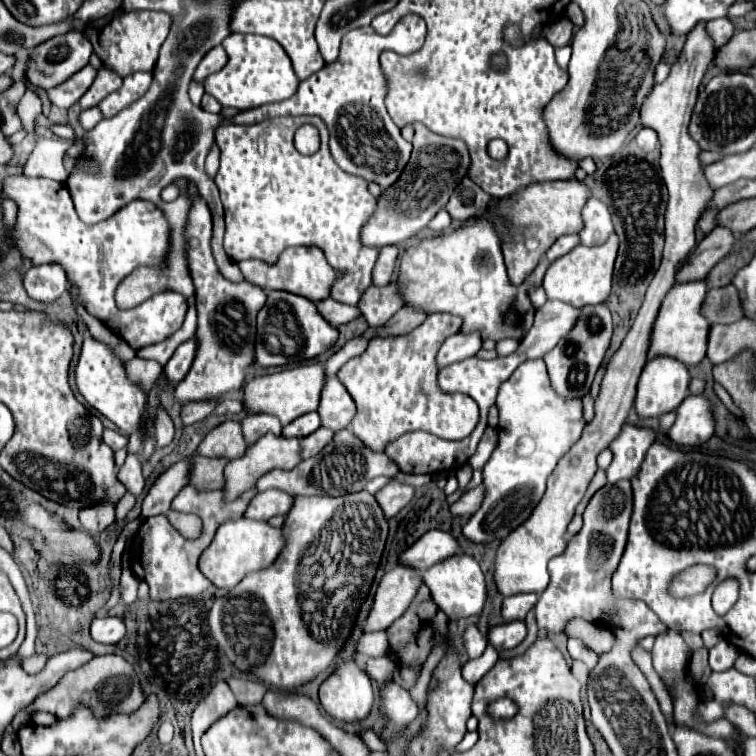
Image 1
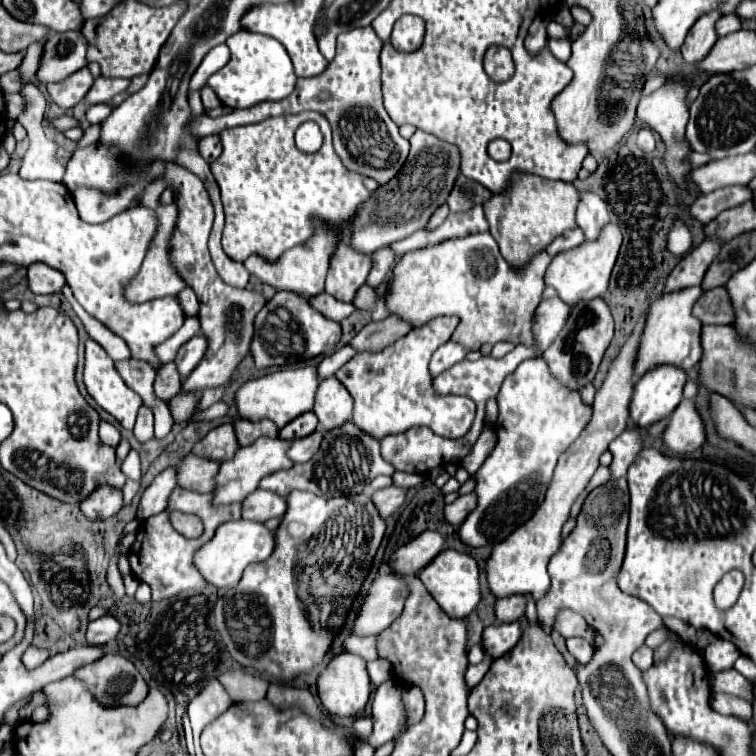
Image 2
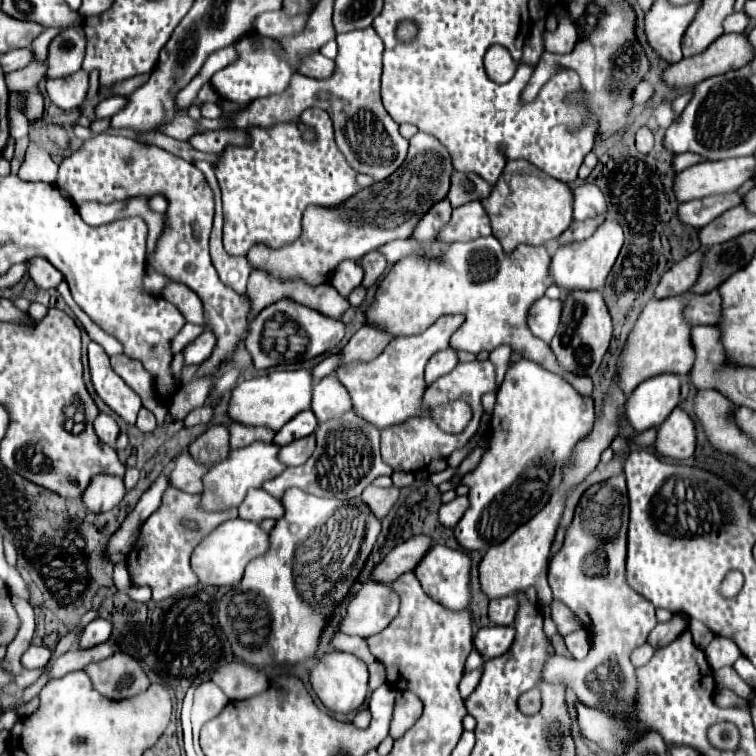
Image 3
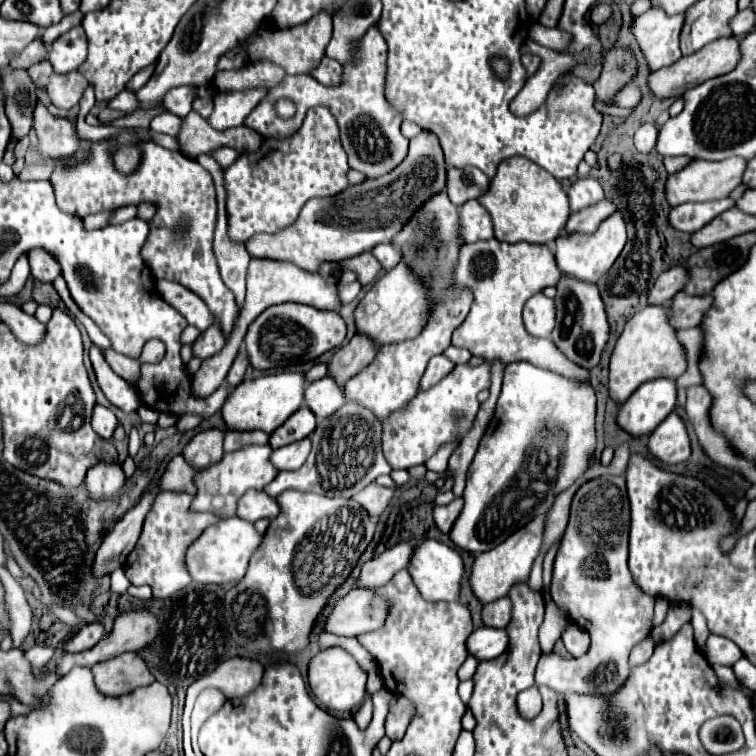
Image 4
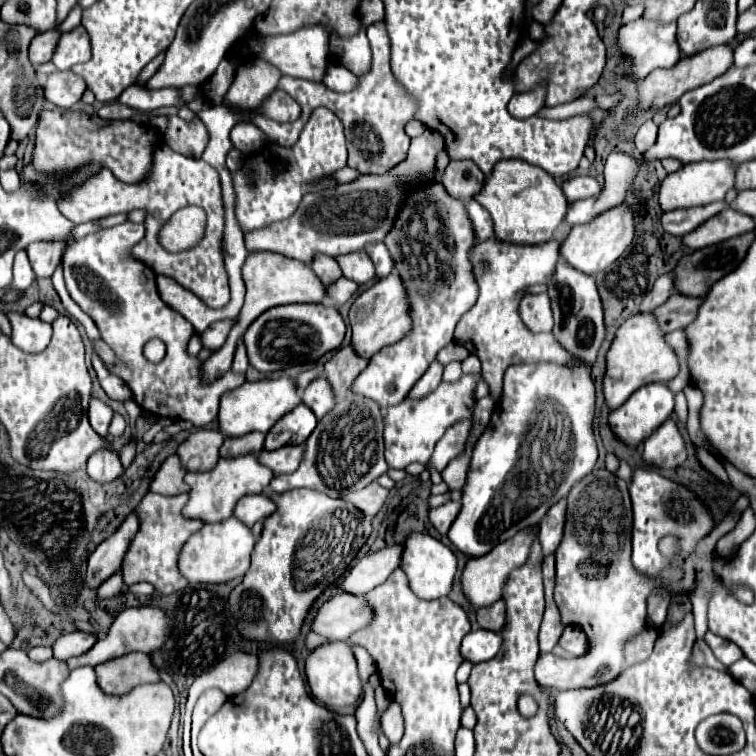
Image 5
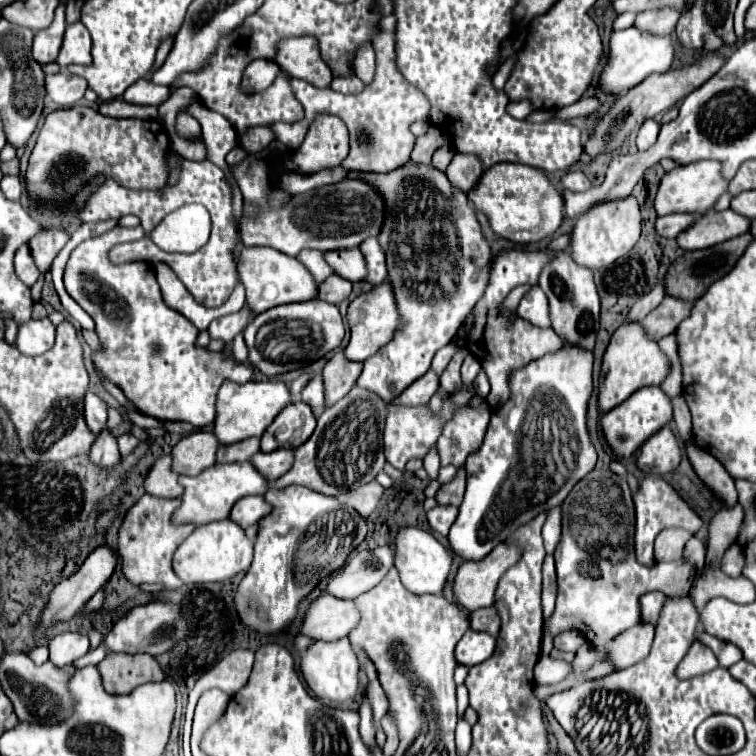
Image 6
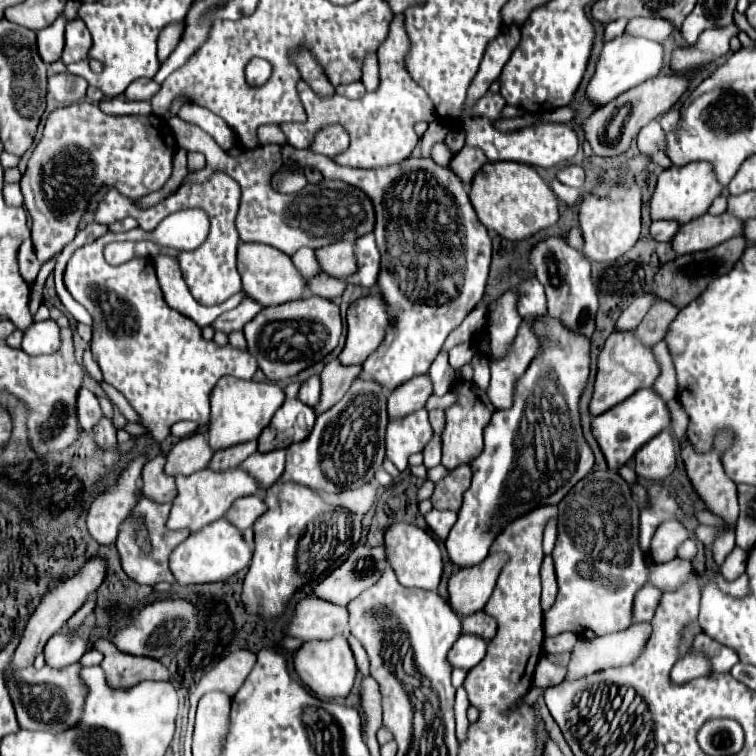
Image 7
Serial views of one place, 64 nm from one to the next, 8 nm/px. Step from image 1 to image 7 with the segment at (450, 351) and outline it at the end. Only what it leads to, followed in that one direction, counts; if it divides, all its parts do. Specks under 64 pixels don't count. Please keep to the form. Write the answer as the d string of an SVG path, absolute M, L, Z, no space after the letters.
M426 374L414 376L408 382L400 384L388 398L390 420L400 420L406 414L412 414L424 408L430 394L432 394L432 380Z

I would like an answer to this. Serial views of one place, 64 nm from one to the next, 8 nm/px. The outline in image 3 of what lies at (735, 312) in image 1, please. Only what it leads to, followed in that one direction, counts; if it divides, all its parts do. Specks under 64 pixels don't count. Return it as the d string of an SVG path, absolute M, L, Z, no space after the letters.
M716 290L702 294L702 296L694 296L686 308L684 308L684 318L690 326L698 326L698 324L716 324L720 320L720 294Z

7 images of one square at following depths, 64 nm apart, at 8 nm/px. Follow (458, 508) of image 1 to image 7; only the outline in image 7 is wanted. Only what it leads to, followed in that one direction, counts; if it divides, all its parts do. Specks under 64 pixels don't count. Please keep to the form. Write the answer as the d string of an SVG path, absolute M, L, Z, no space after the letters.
M430 510L426 514L426 522L430 526L430 530L440 538L440 540L446 540L448 534L450 534L450 528L454 526L456 522L456 512L450 512L450 510Z

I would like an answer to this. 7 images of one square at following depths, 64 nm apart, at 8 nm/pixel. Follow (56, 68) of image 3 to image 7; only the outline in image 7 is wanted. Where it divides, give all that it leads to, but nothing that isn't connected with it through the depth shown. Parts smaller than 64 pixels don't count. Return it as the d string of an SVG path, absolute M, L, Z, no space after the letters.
M82 18L70 20L66 24L66 46L64 46L62 62L70 64L70 62L84 60L90 46L92 46L92 38L90 38L90 32L88 32L86 24L82 22Z

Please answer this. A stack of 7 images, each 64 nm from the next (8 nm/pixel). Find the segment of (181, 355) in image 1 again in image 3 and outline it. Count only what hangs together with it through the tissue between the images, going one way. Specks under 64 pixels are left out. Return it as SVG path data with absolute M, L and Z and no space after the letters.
M206 328L192 344L188 344L184 348L186 364L202 364L204 360L210 358L214 346L216 346L216 336L214 336L214 332L210 328Z

